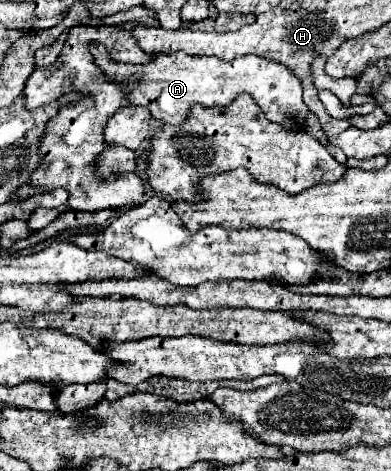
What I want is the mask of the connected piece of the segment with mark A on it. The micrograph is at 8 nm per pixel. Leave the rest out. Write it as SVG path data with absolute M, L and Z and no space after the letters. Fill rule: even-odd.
M101 46L93 48L93 56L97 66L105 72L109 80L123 84L123 88L129 90L129 98L125 98L125 104L147 106L151 116L165 124L185 122L191 106L195 104L207 108L215 108L215 106L225 108L237 98L237 94L249 94L261 106L261 110L271 122L281 124L287 130L303 128L303 122L309 114L309 108L303 104L303 96L301 96L303 94L301 80L295 74L291 74L289 68L279 66L277 62L265 60L255 54L225 62L215 56L207 58L207 56L189 56L185 52L177 52L177 54L155 56L155 62L145 66L113 62L107 56L107 50ZM133 80L141 80L141 82L135 88L131 88L129 84Z

